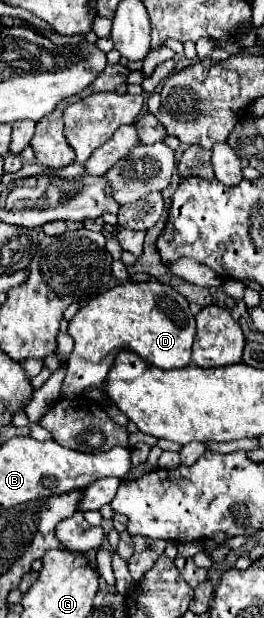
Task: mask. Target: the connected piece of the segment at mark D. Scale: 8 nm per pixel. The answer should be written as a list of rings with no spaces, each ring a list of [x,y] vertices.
[[[157,280],[125,282],[99,294],[77,310],[69,322],[75,348],[67,360],[67,374],[61,386],[61,398],[75,398],[89,386],[103,388],[107,372],[121,350],[133,350],[143,360],[171,370],[185,368],[191,360],[191,348],[196,335],[195,316],[187,300],[171,286]]]

